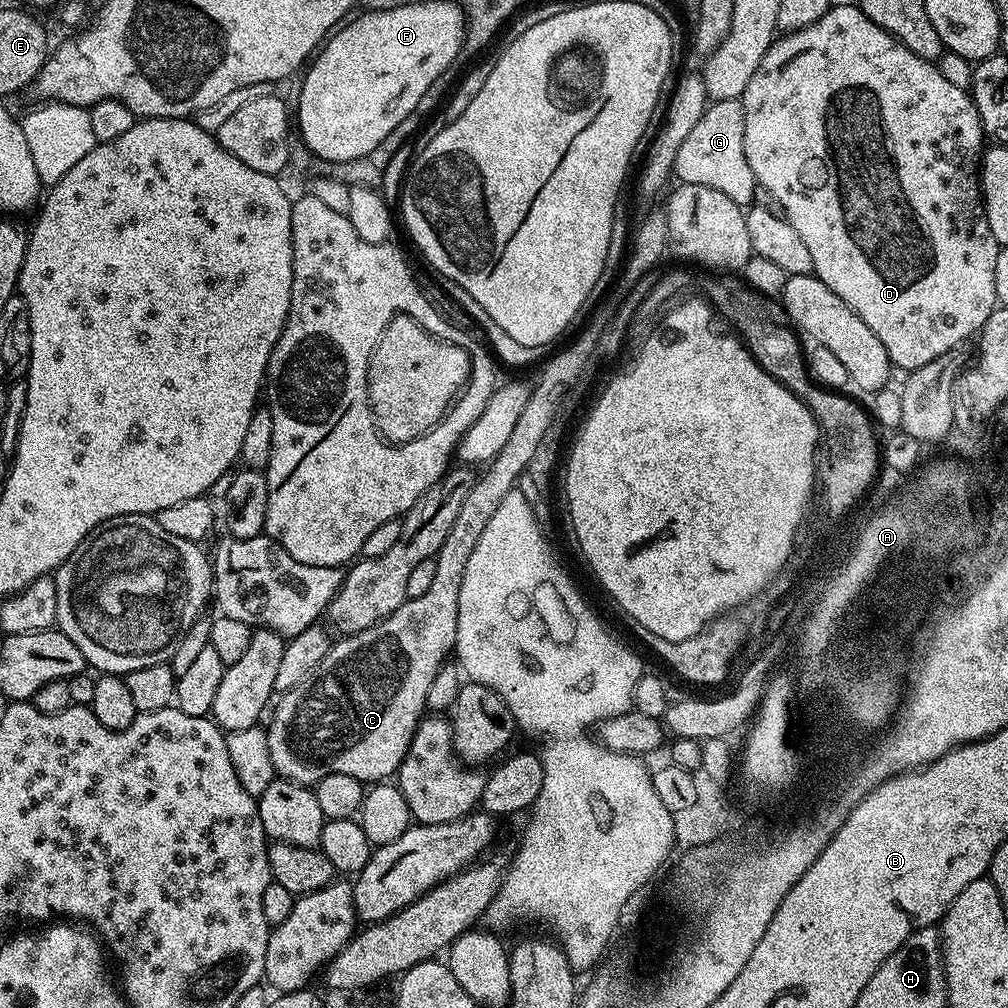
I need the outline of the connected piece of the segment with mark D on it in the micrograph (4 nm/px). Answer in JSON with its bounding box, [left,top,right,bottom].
[742,3,1000,370]

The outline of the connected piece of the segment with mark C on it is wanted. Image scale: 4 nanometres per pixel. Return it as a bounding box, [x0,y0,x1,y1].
[266,344,590,786]

